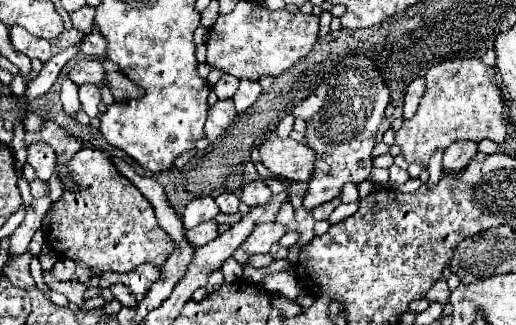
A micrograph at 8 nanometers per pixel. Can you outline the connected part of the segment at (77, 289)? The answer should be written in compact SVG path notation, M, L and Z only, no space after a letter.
M50 271L43 275L43 282L49 286L51 290L61 292L63 296L67 296L69 300L77 300L77 306L79 306L79 308L87 302L87 300L83 298L83 296L85 296L85 290L87 290L89 286L93 286L93 288L99 286L97 276L91 276L91 278L89 278L89 284L83 284L83 282L77 282L77 280L67 280L67 282L63 282L63 280L53 278Z

